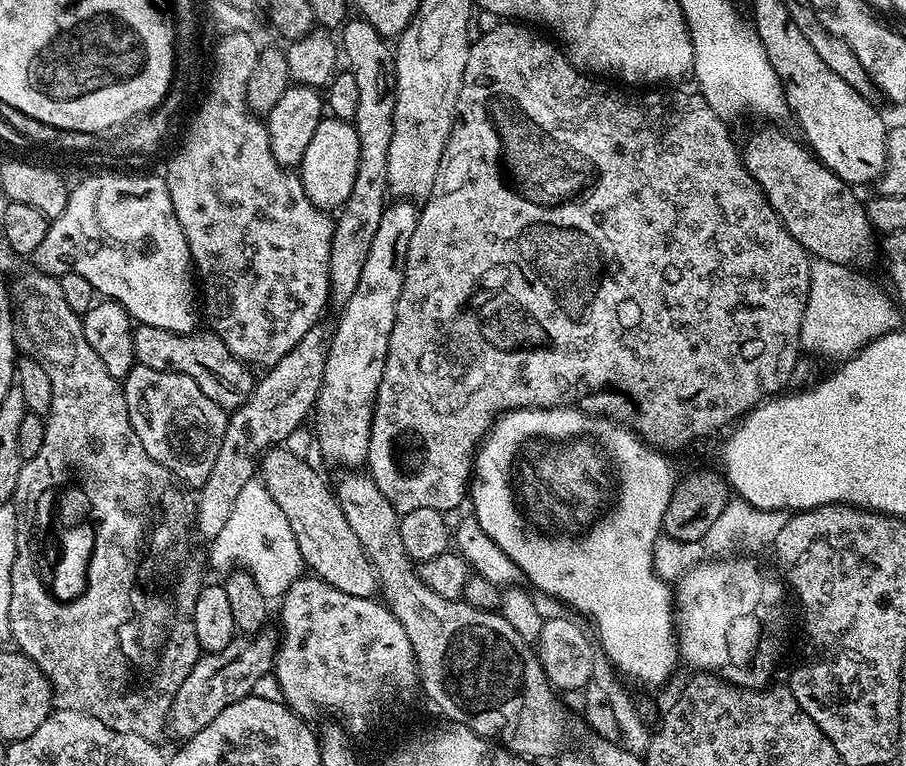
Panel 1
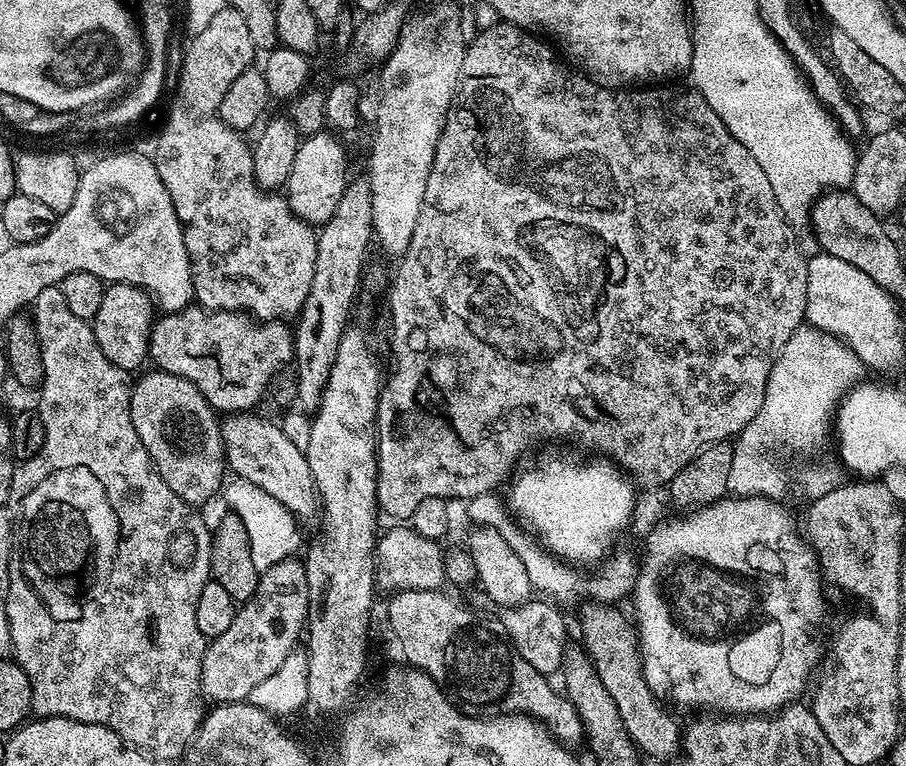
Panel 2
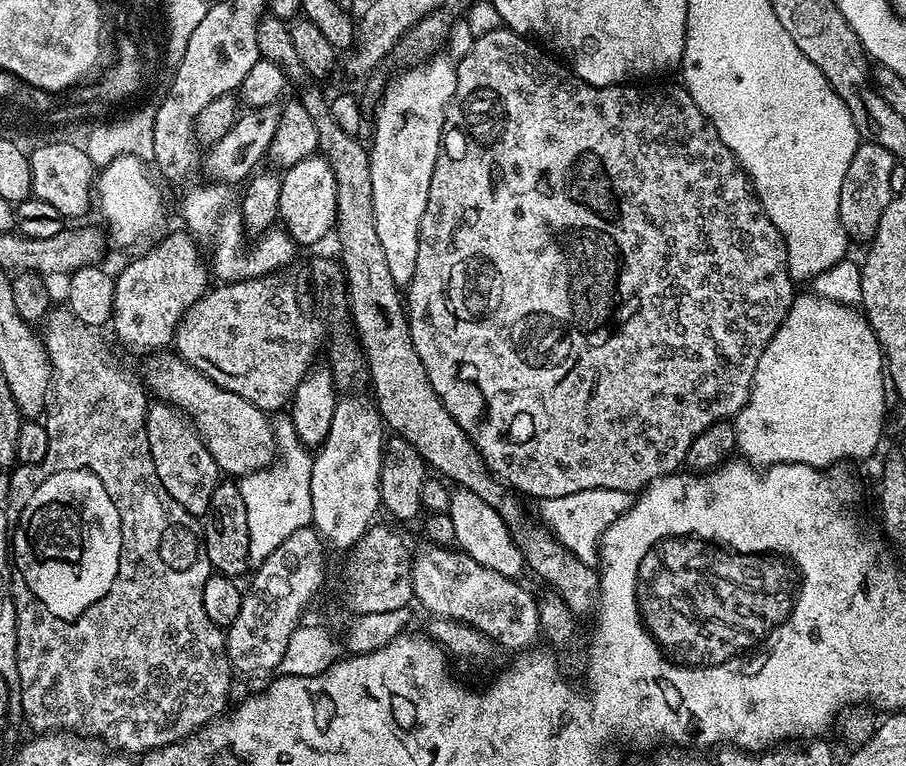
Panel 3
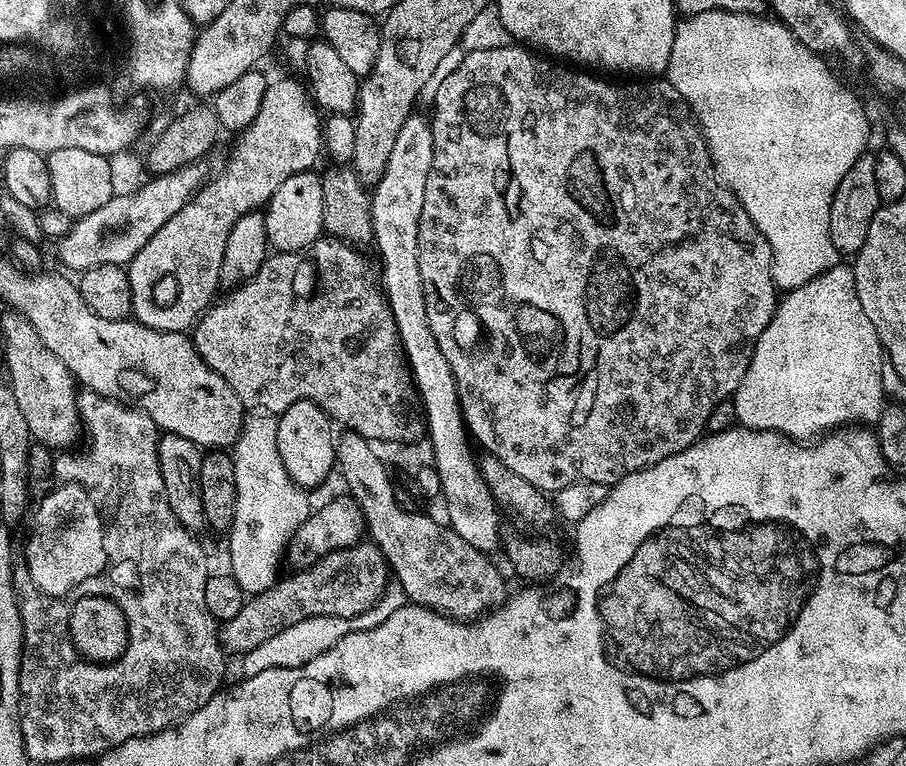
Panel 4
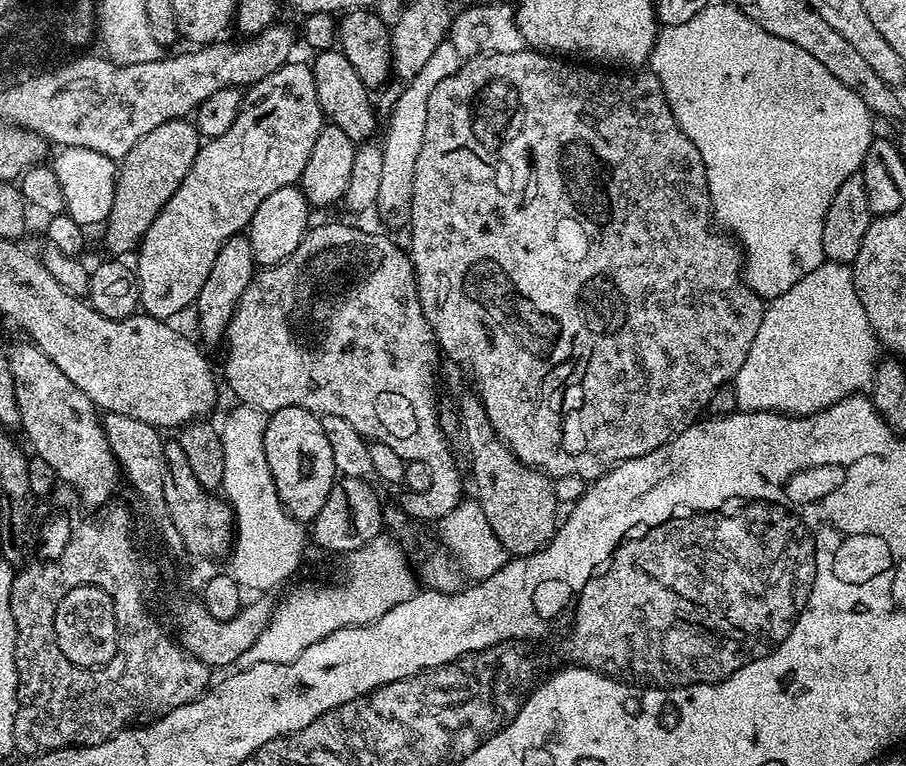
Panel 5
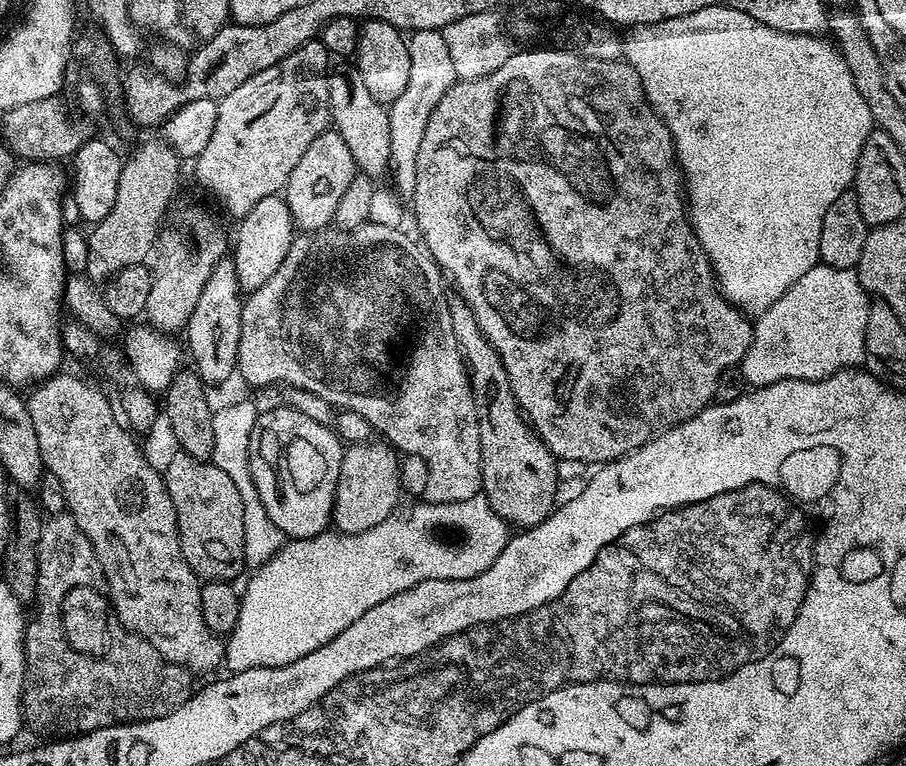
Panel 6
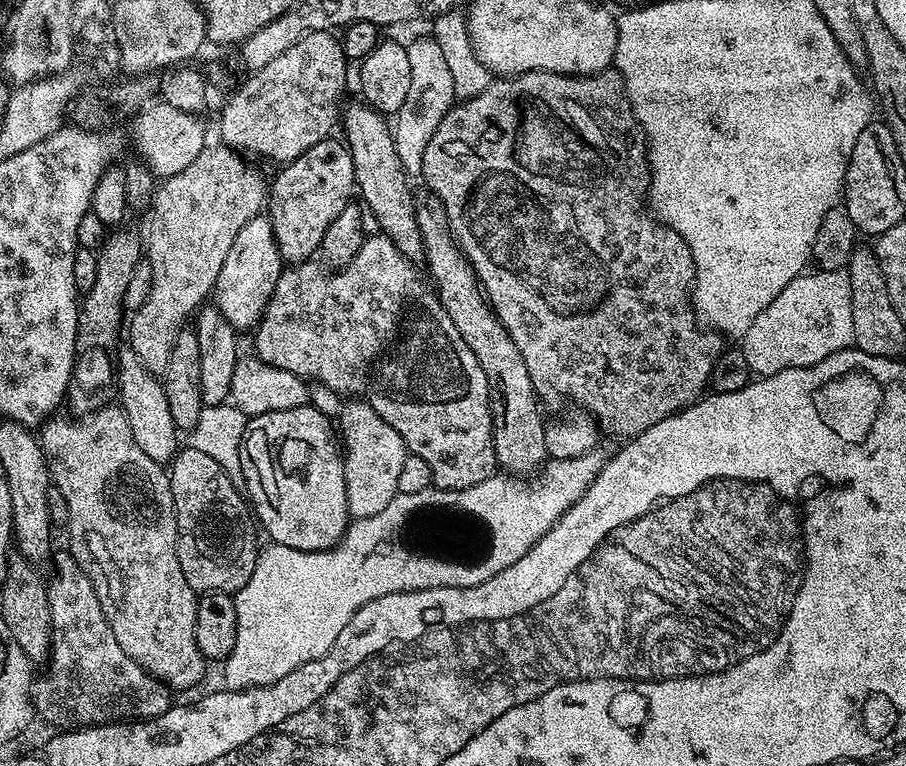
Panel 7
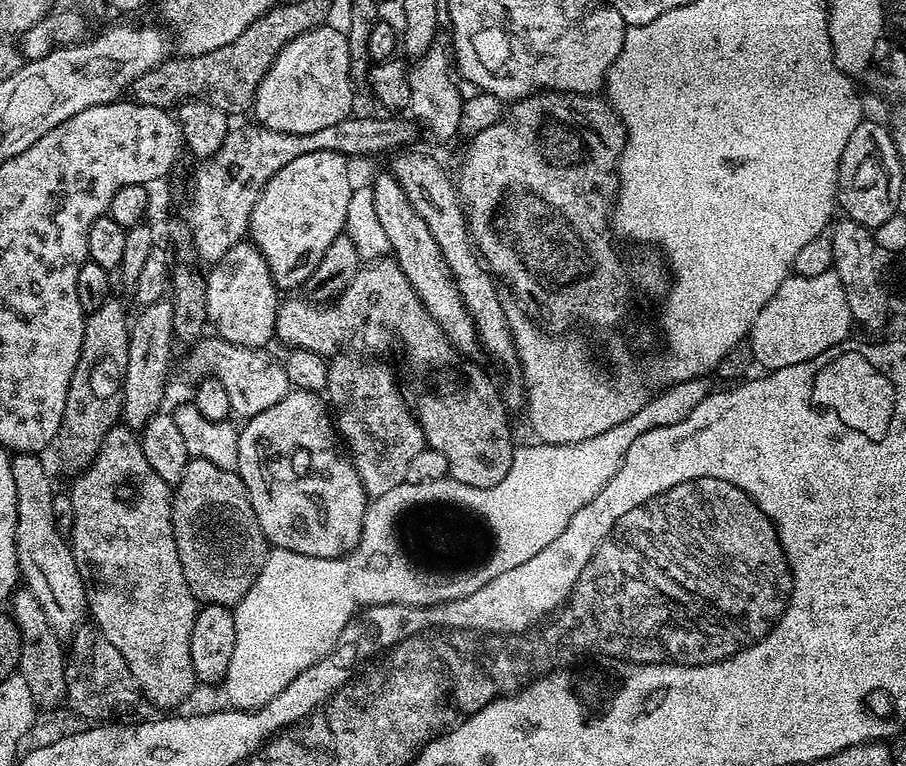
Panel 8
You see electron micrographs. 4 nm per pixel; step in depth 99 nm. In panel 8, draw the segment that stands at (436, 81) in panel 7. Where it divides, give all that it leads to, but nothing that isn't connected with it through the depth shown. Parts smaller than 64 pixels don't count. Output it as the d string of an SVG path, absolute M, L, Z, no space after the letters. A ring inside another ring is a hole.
M434 46L424 56L419 57L415 64L409 69L411 102L408 108L421 125L424 123L440 137L448 138L457 130L459 124L468 131L468 134L475 134L500 119L502 102L497 96L479 91L476 97L463 101L451 57L445 49L443 51L440 46ZM462 107L464 107L464 117L462 117Z

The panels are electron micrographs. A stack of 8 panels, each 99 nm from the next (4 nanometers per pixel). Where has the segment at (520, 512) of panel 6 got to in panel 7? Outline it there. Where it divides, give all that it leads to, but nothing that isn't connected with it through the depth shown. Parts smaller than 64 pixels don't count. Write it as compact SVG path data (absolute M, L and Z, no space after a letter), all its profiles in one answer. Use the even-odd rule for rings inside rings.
M424 194L424 197L421 195L417 199L416 221L424 243L423 263L428 264L427 275L434 285L434 291L446 314L450 314L450 322L454 322L458 334L462 334L462 342L474 350L474 358L478 358L478 366L482 366L482 374L486 374L488 379L488 409L492 415L496 463L508 474L535 473L549 459L549 455L544 437L546 420L540 417L542 404L534 390L534 382L530 382L526 362L522 362L522 354L518 354L510 334L506 334L502 322L492 313L485 300L476 272L452 236L446 210L437 196Z

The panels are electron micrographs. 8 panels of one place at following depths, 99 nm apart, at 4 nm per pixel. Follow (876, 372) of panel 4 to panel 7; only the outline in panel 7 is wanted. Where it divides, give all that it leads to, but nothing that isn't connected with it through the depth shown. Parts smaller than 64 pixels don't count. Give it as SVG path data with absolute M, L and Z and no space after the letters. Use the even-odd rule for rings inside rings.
M819 270L805 271L790 286L750 322L750 330L742 337L742 349L749 370L757 377L773 376L787 368L812 368L822 358L830 358L830 354L838 354L844 348L853 347L854 338L853 311L851 310L851 286L847 271L821 272Z

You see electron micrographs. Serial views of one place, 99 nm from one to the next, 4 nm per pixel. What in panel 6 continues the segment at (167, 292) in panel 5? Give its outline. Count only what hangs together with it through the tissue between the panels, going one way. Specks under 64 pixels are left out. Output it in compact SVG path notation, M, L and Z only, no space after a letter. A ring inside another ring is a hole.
M314 39L302 46L298 46L298 50L294 50L294 54L286 54L286 58L282 58L282 62L270 66L270 70L262 70L262 74L254 74L254 78L242 82L242 86L238 86L238 90L230 90L230 94L219 97L218 122L214 122L214 134L210 134L210 142L206 142L206 150L202 150L199 156L195 157L194 164L196 164L197 182L214 199L220 200L221 206L230 215L236 216L235 218L242 218L257 202L262 202L262 198L283 193L286 182L290 178L290 170L294 170L294 166L298 166L298 158L302 158L302 154L306 154L306 150L310 146L310 142L314 142L314 138L318 138L323 132L329 131L328 77L330 67L328 68L328 63L330 63L330 57L326 46L322 46L319 39Z

